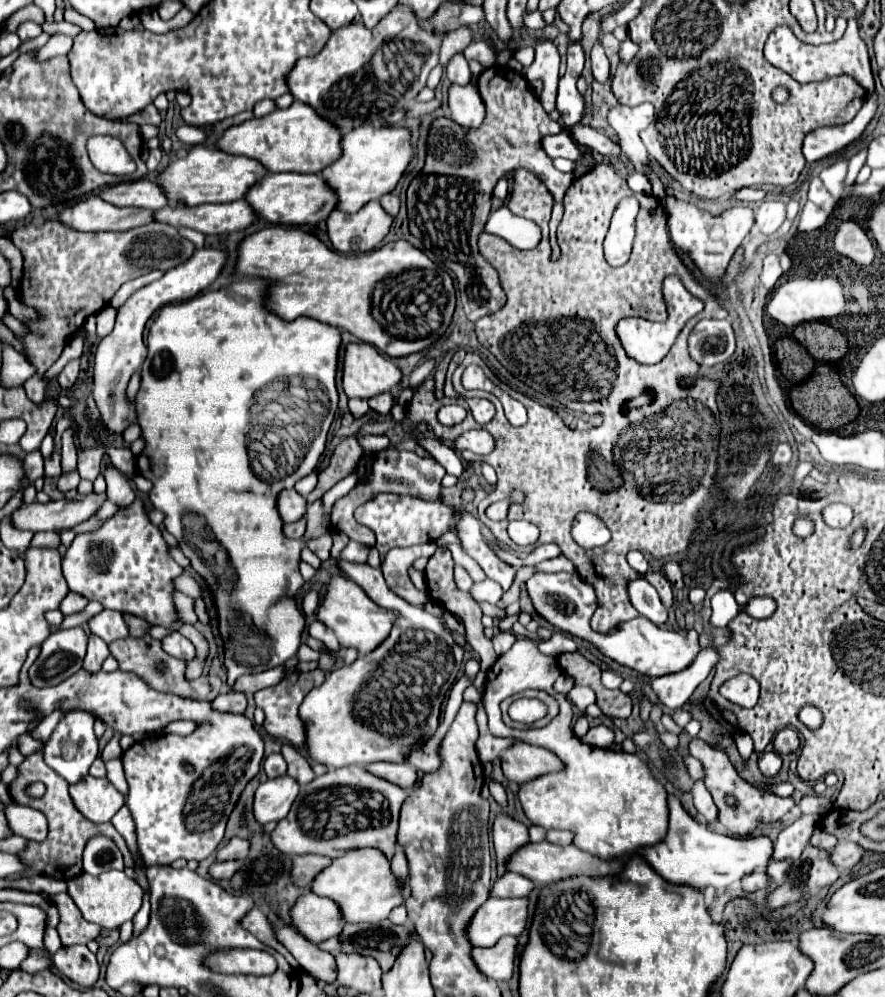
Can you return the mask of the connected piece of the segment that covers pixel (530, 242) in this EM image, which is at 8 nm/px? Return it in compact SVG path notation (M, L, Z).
M506 205L490 215L486 231L504 237L516 249L534 249L540 243L540 227L534 221L514 215Z

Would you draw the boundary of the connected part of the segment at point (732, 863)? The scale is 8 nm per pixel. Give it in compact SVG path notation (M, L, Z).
M668 795L668 809L670 809L670 827L666 839L658 845L642 847L636 851L660 877L668 883L688 885L698 891L706 887L726 889L734 881L740 881L744 875L756 871L758 867L764 869L772 857L772 841L768 837L748 837L736 839L716 831L708 831L708 827L694 821L686 809L682 807L676 795Z

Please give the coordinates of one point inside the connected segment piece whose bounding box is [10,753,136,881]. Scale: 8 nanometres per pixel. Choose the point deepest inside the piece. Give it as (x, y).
(60, 856)

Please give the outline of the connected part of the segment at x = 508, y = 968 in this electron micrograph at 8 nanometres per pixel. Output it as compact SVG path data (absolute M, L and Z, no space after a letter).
M502 937L492 947L474 947L472 957L484 975L490 975L494 981L510 981L516 965L516 947L516 937Z

